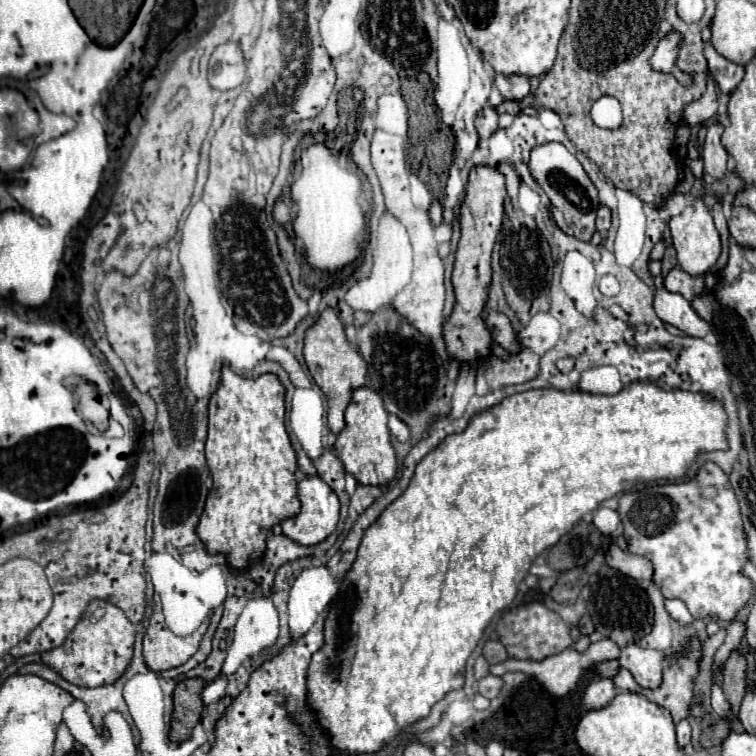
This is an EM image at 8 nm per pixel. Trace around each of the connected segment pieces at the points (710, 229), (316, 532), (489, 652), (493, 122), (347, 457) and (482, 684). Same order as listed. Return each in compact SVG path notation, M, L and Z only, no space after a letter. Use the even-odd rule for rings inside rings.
M698 197L694 199L694 203L690 203L680 215L672 217L668 223L674 249L676 249L676 257L678 257L678 265L690 275L702 275L710 271L720 257L720 235L714 227L714 219L710 213L712 213L710 207L704 203L702 197Z
M304 477L298 483L302 509L296 517L282 521L282 531L296 543L312 545L324 541L338 523L340 503L336 493L320 477Z
M486 641L482 655L486 657L488 663L502 663L508 659L508 653L500 641Z
M484 107L476 117L476 129L480 137L490 137L498 129L498 113L492 107Z
M358 387L352 393L352 401L346 407L346 425L338 433L336 439L336 451L340 461L344 463L344 469L356 477L362 485L386 485L396 475L396 455L390 443L390 431L388 431L388 413L382 405L382 397L370 389L370 387Z
M486 675L478 681L478 693L484 695L486 699L494 699L498 695L500 687L502 687L502 679L494 677L494 675Z

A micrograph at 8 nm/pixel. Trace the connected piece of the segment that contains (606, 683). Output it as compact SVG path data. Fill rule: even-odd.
M596 679L584 691L584 705L586 709L604 707L614 699L614 695L616 695L616 687L612 679Z

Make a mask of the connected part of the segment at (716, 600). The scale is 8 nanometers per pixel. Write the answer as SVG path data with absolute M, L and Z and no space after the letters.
M706 463L698 475L686 483L654 485L622 495L618 515L624 525L628 551L652 561L654 585L660 587L666 599L684 601L694 619L716 617L722 621L734 621L746 601L754 597L754 583L744 575L744 563L748 563L750 555L740 505L728 475L720 471L716 463Z

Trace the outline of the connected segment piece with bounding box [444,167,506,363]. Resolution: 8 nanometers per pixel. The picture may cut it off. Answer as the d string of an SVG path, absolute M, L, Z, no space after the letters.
M474 167L470 171L466 197L460 207L462 239L458 243L454 275L452 275L452 283L456 289L456 307L444 325L448 353L456 357L460 363L478 363L480 359L490 355L488 347L492 343L492 337L490 331L484 327L484 321L480 319L480 311L484 309L486 289L490 285L490 275L492 275L490 255L502 225L504 199L506 199L504 175L496 167Z

